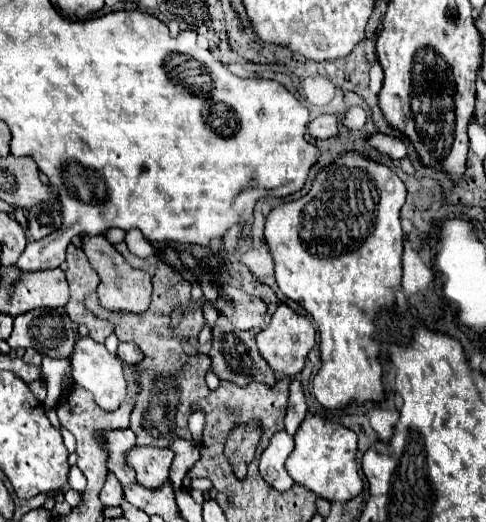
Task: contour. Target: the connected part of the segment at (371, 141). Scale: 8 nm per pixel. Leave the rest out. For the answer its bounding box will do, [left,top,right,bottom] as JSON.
[367,132,407,160]

